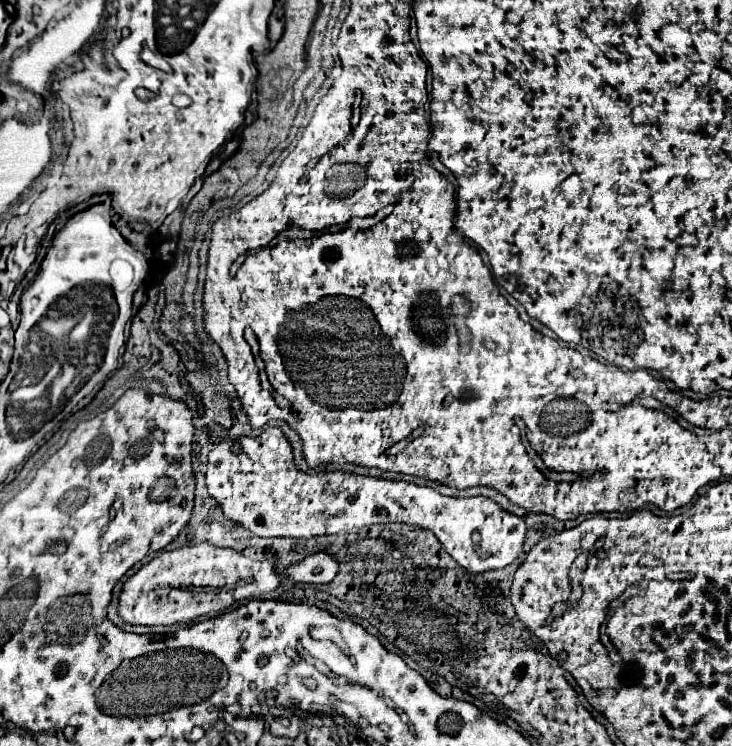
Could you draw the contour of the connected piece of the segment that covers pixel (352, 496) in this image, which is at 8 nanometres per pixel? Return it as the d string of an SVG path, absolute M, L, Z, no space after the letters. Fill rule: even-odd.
M267 427L267 433L255 437L223 439L211 453L207 461L207 489L209 495L219 503L223 515L241 523L247 531L257 537L295 537L311 539L317 535L347 533L357 527L373 523L423 523L423 529L431 529L441 541L445 551L469 573L485 573L491 569L501 569L513 563L523 551L525 543L525 521L503 511L495 501L487 497L453 499L443 497L429 487L419 487L407 481L387 481L379 477L363 477L351 473L301 473L293 465L291 445L279 427Z

